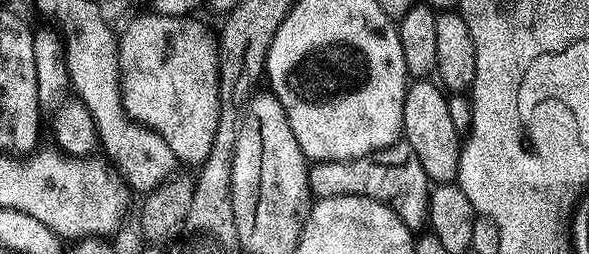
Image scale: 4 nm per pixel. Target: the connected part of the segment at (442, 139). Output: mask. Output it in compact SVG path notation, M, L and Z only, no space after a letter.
M415 81L407 88L403 106L402 138L413 149L413 153L417 153L421 169L425 169L427 178L435 185L455 183L459 177L461 132L457 125L453 125L453 116L449 114L447 101L448 96L438 82Z

